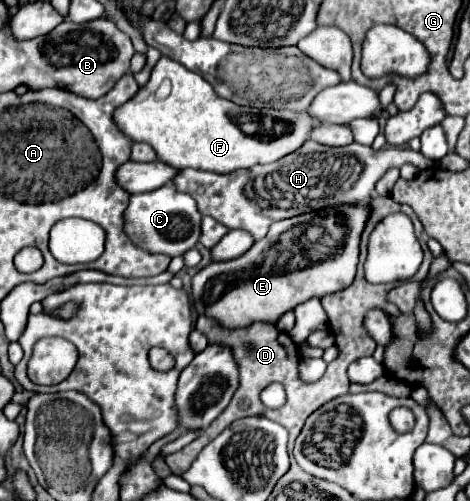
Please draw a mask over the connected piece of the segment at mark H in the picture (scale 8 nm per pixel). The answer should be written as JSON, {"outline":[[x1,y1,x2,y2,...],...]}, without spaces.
{"outline":[[306,140,302,148,274,164,256,164,250,170,238,170,230,174,184,168,176,172,170,184,174,184,178,192,194,196,198,212,202,212,202,216,210,216,220,224,226,224,228,230,246,228,246,232,250,232,254,240,260,240,276,220,316,212,328,206,354,206,366,202,372,196,376,182,390,168,402,168,404,164,426,170,434,166,434,160,428,160,426,156,422,156,422,152,414,152,410,148,372,150,370,146,362,146,356,142,342,148,330,148,314,140]]}

